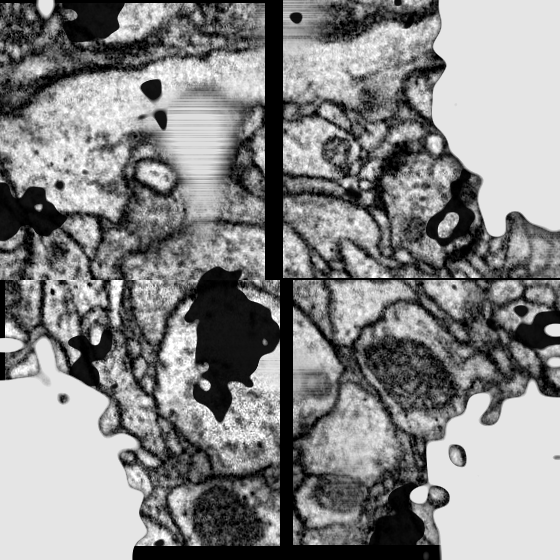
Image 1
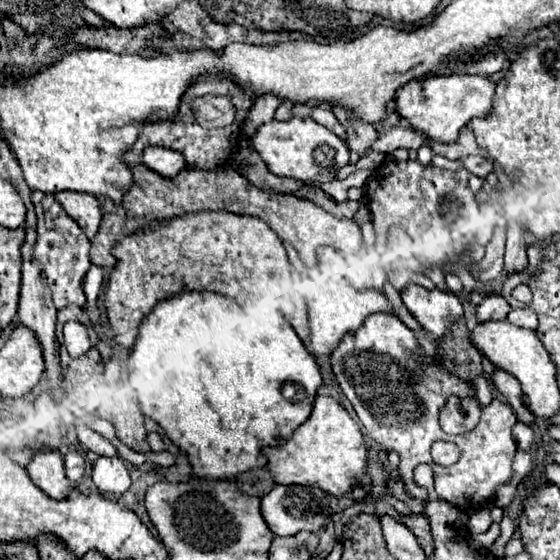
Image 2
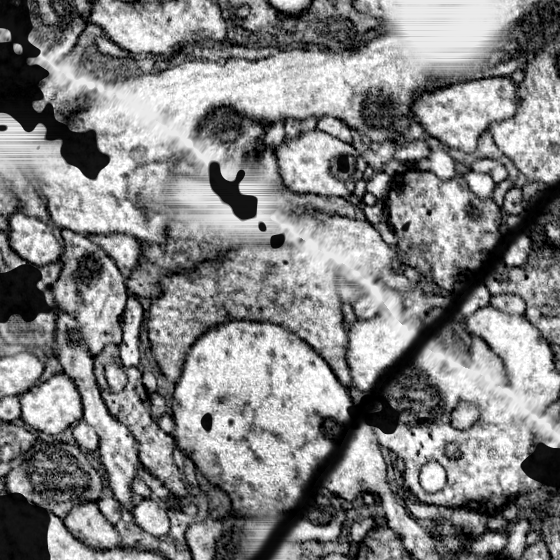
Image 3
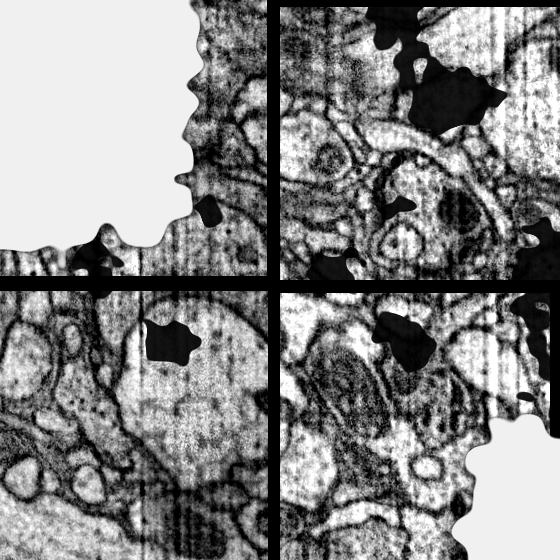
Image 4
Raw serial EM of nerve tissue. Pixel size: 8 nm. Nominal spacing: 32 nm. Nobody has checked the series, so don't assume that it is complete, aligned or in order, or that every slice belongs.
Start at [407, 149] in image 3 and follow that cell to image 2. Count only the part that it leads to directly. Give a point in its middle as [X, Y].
[401, 136]

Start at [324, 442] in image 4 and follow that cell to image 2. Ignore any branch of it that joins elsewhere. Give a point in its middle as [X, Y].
[329, 453]

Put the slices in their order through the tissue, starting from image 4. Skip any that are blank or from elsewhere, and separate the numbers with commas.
4, 2, 1, 3

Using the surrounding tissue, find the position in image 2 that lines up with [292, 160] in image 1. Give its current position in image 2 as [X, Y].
[280, 161]

